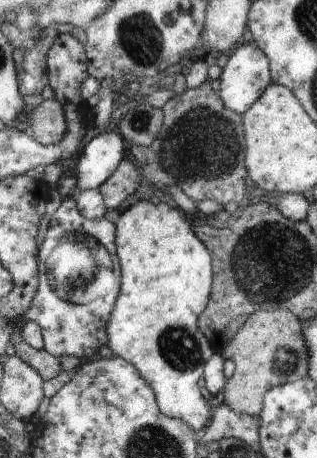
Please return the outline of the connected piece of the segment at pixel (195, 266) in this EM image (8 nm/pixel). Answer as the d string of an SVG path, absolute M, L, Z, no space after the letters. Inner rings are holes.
M140 200L124 211L117 227L117 256L121 265L122 299L117 299L111 321L107 324L108 347L114 356L133 363L150 384L160 410L170 418L189 424L199 434L206 429L210 407L200 395L198 381L206 361L212 357L212 346L198 327L198 318L205 310L212 285L212 263L207 247L192 233L184 215L169 204L160 201Z

